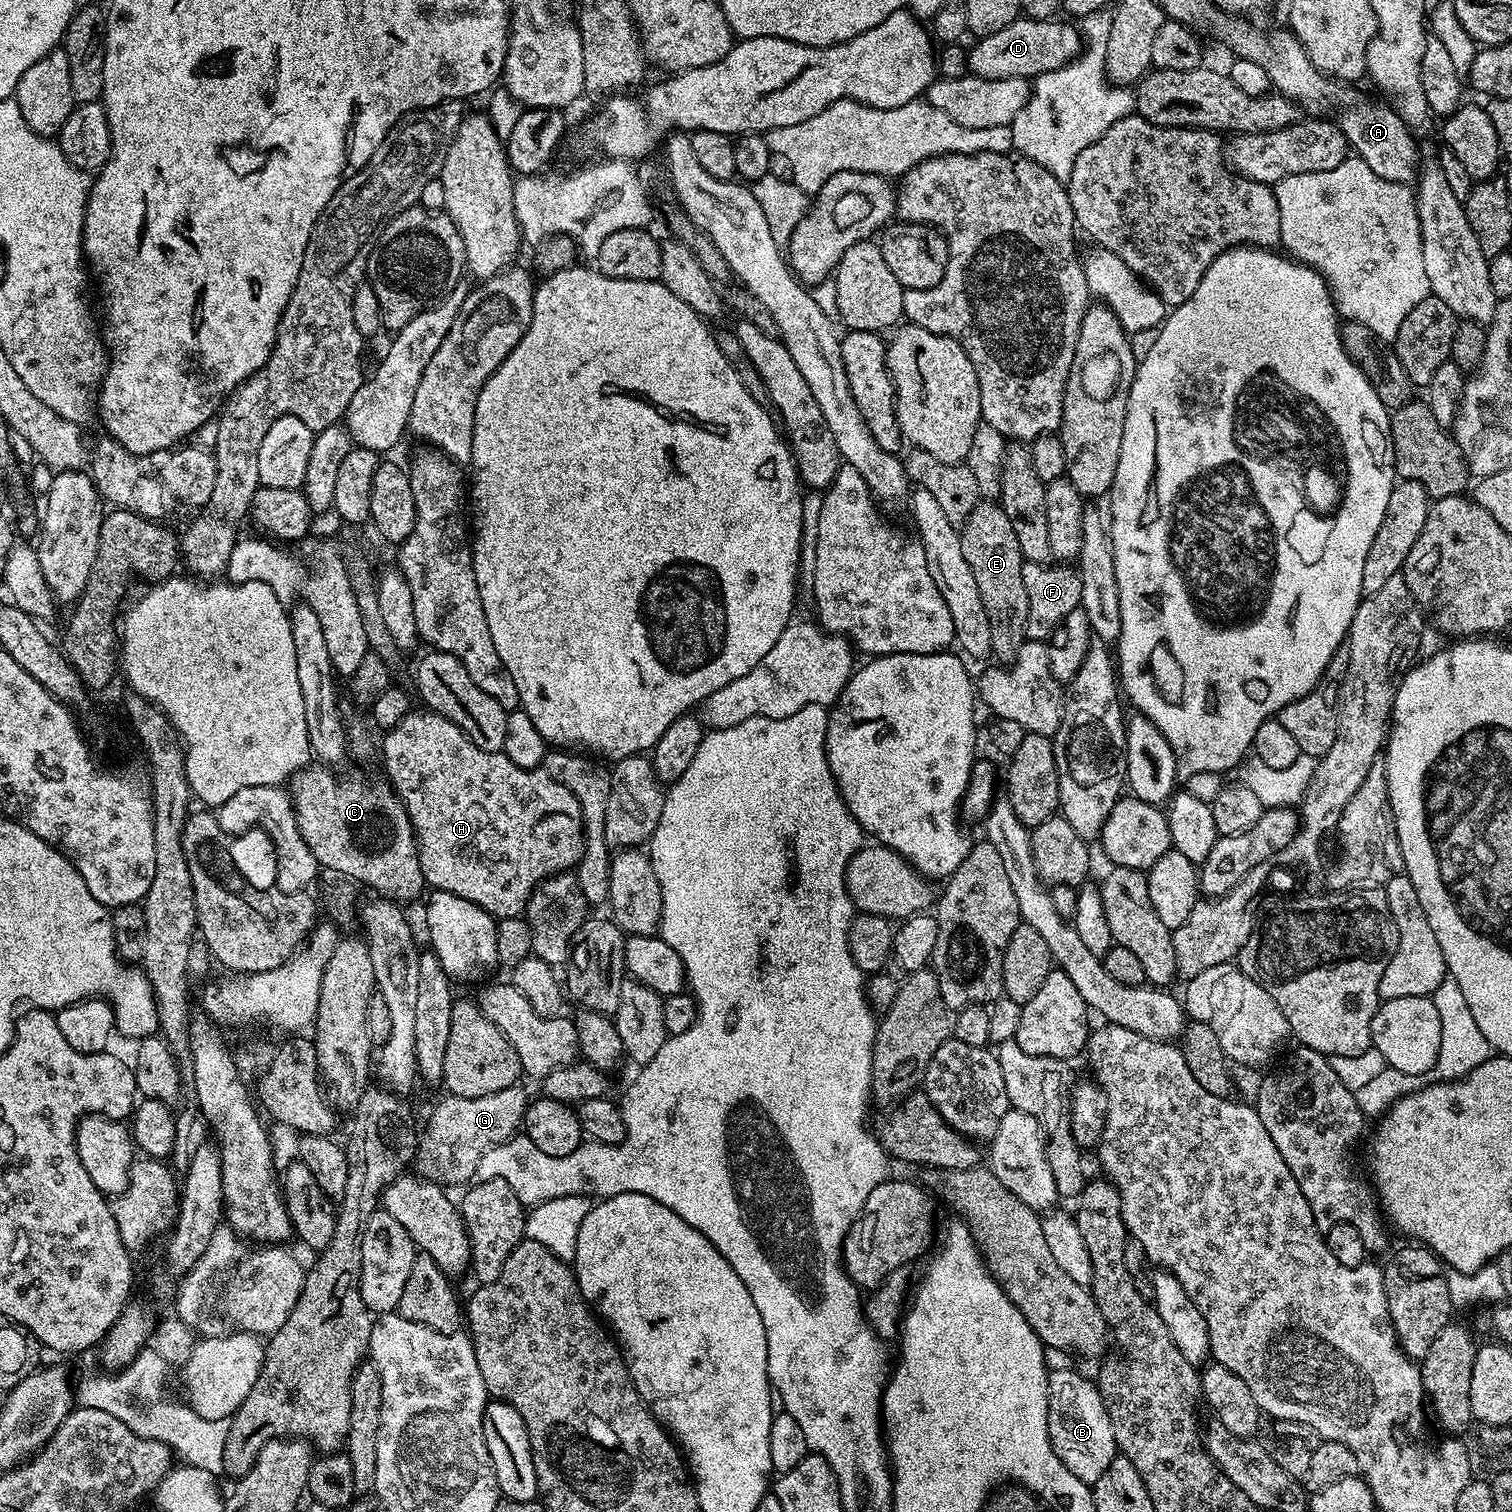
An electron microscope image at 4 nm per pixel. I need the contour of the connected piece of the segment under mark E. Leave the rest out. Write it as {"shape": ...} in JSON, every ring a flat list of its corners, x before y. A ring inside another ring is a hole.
{"shape":[[981,499,974,510,970,510,959,534,962,555,970,565,974,582,978,582,978,594,982,594,982,606,986,606,986,614,990,618,991,655,1000,659,997,661,1010,662,1025,642,1024,631,1028,617,1026,582,1022,582,1026,561,1018,546,1014,526,1010,526,1010,518,1006,518,999,503]]}

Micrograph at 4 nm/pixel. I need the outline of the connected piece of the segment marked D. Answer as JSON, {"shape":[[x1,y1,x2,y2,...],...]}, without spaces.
{"shape":[[1018,18,994,34,979,37,976,45,967,49,969,73,981,76,983,80,1001,80,1011,76,1035,78,1066,66,1082,51,1082,32,1077,25,1075,28,1072,24,1059,24,1058,21,1056,18]]}

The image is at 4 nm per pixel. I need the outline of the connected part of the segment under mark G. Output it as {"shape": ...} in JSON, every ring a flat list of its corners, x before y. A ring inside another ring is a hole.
{"shape":[[513,1086,482,1098,462,1098,451,1094,445,1097,433,1110,428,1129,425,1132,423,1129,419,1137,414,1168,421,1177,444,1186,467,1185,475,1177,478,1162,482,1162,485,1154,521,1131,530,1096,520,1086]]}

